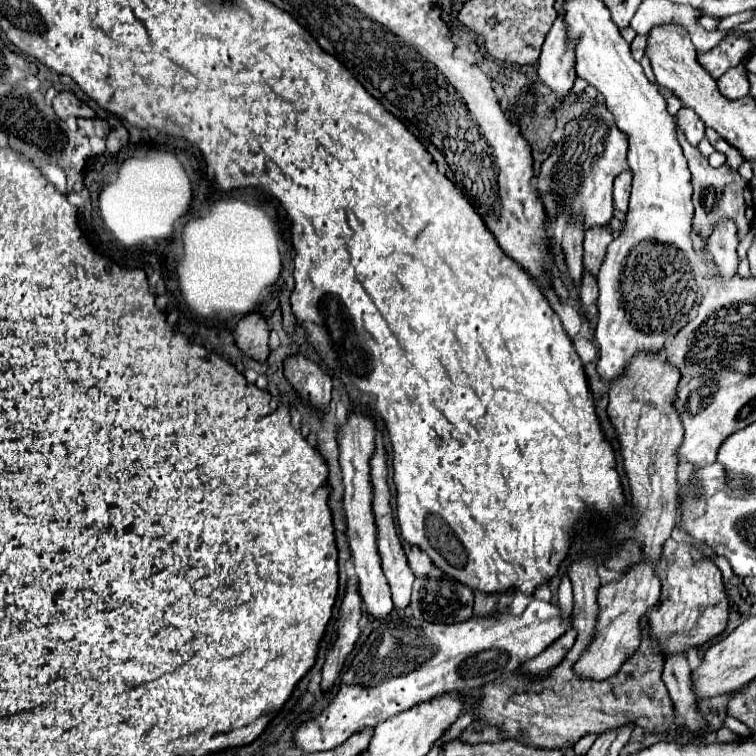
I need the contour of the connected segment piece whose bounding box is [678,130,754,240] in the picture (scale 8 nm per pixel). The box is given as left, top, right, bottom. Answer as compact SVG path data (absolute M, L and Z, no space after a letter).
M678 130L678 136L680 136L684 156L688 160L688 168L692 172L694 230L700 234L700 238L706 238L712 234L712 230L716 228L716 222L720 222L720 218L728 218L736 224L738 240L742 240L750 232L752 220L754 220L754 200L752 200L752 192L750 192L748 182L738 172L730 172L728 166L720 166L720 168L708 166L708 160L700 154L698 148L694 148L686 142L686 138L680 130Z

